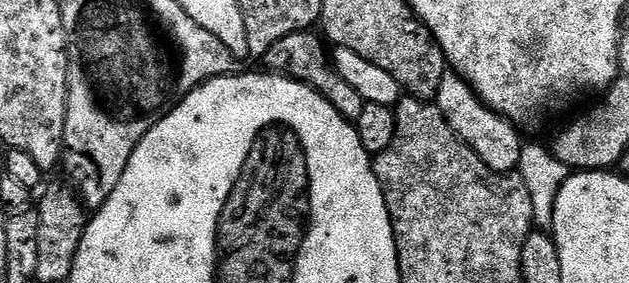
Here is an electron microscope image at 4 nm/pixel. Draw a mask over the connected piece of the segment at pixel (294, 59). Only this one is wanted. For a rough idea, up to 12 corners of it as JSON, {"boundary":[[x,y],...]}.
{"boundary":[[317,32],[284,35],[260,58],[265,72],[312,87],[343,119],[366,101],[328,60]]}

